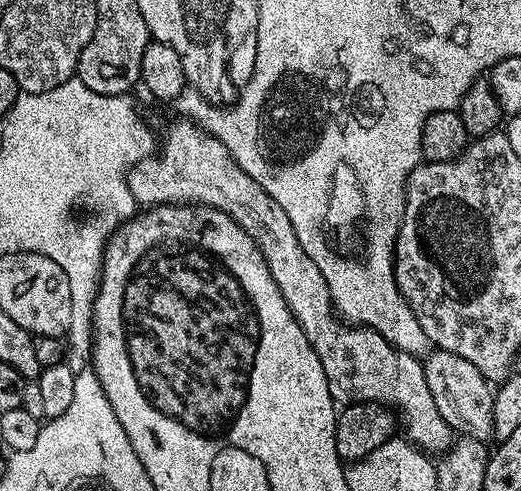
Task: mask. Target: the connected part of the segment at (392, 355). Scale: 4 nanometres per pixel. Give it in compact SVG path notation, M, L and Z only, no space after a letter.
M178 117L178 120L167 129L166 136L163 139L161 136L160 150L157 154L131 167L126 179L138 205L188 203L214 207L217 211L228 213L254 238L254 242L266 258L266 264L272 273L272 281L276 281L288 309L296 317L300 329L304 329L312 349L316 349L316 357L320 357L320 365L324 365L324 377L328 377L328 393L334 398L335 404L384 403L387 407L400 412L401 426L402 423L406 426L405 438L415 448L426 453L435 453L434 451L444 453L450 448L456 435L446 424L444 417L440 417L436 409L436 401L432 401L432 389L428 389L428 381L424 377L423 360L417 355L410 355L393 347L371 327L351 325L339 318L330 299L330 290L324 281L324 273L318 268L316 261L312 261L308 253L304 253L296 237L296 229L292 229L292 221L288 221L288 213L284 213L282 206L262 188L261 183L252 181L252 177L248 177L248 173L240 169L240 165L216 136L202 130L197 123L185 117Z

